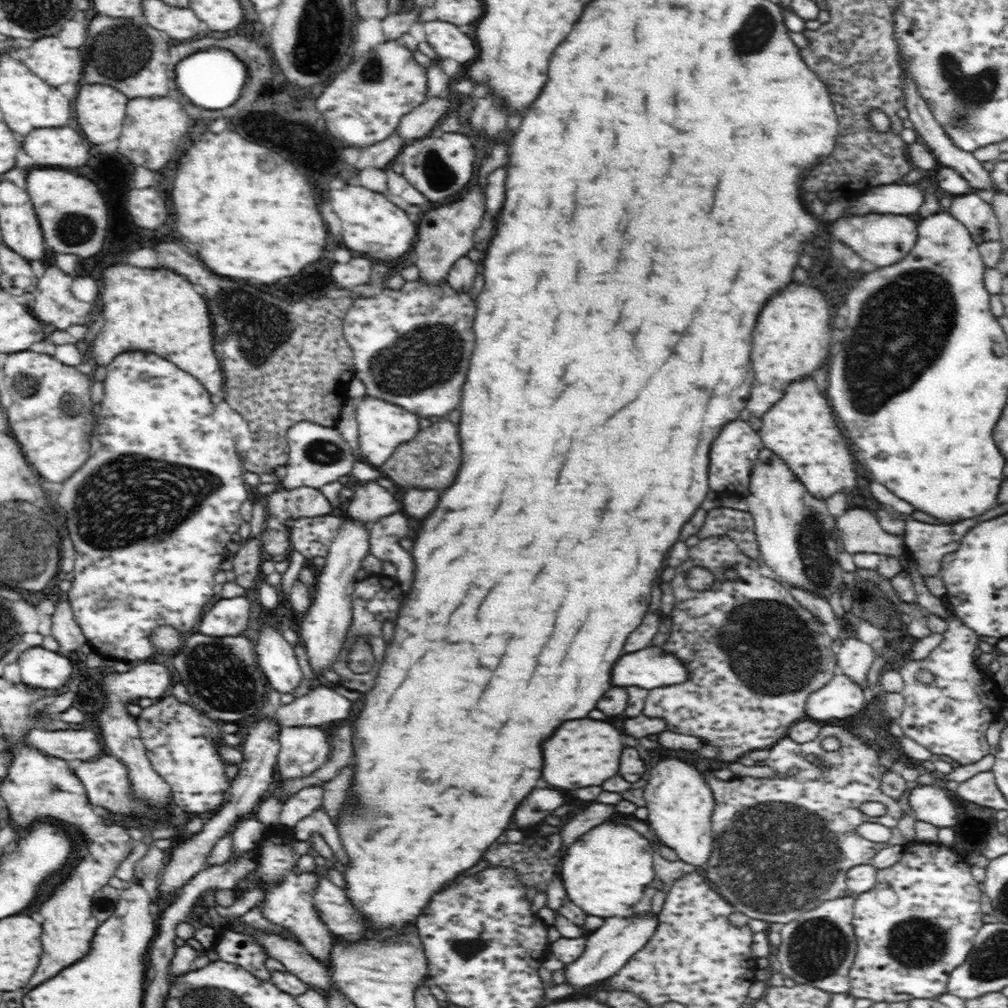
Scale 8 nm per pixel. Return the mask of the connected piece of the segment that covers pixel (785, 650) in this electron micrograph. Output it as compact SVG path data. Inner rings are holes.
M726 535L713 536L705 539L700 539L695 546L689 548L688 558L676 568L674 579L671 582L673 594L675 596L674 608L669 614L672 620L672 630L670 631L669 638L661 645L661 647L668 653L673 654L678 658L687 670L687 679L682 683L682 686L659 686L649 690L648 698L645 700L644 710L642 714L650 718L664 718L666 720L666 728L670 732L678 732L678 734L688 734L688 736L696 736L702 738L705 744L714 746L720 750L720 761L732 762L736 758L740 758L744 754L750 753L752 750L768 749L778 741L787 738L787 733L793 725L800 720L808 720L808 711L806 711L808 698L814 691L820 690L825 684L830 682L836 670L836 658L834 652L830 650L830 636L826 634L825 623L820 617L814 618L812 612L806 609L800 601L794 599L790 595L789 588L786 588L782 583L772 580L766 576L760 575L758 570L759 565L755 559L750 558L746 553L739 549L739 546ZM700 566L709 570L713 575L716 582L712 588L705 591L698 591L689 589L685 583L685 574L688 569ZM731 568L738 573L737 580L727 580L725 578L724 570Z

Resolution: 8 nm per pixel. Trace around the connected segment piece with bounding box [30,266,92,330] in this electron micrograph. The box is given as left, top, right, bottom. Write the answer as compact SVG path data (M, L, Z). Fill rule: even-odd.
M48 266L44 276L37 280L34 306L30 311L38 320L54 324L58 330L66 330L72 324L84 324L91 302L78 300L72 291L72 278L56 266Z

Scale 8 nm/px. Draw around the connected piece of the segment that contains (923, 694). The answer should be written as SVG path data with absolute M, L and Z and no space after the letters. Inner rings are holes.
M944 601L942 605L950 611L950 620L948 620L948 628L943 634L943 641L934 648L929 656L922 661L907 661L900 664L899 673L903 678L902 696L905 700L904 710L900 718L892 719L896 722L906 737L914 740L914 742L927 748L932 754L945 754L961 765L974 764L978 760L982 760L987 754L990 754L990 746L986 741L986 731L989 726L995 722L1000 716L1004 715L1004 707L1002 705L1002 695L997 684L993 680L988 680L986 672L980 671L978 666L974 664L974 649L978 647L979 635L971 628L968 628L951 610L951 604ZM920 670L929 670L933 674L933 681L924 685L918 681L918 672Z

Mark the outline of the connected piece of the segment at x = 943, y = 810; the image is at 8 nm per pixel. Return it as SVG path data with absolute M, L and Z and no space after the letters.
M914 783L913 788L910 788L908 800L917 820L928 822L939 829L953 827L957 823L951 794L943 784Z

